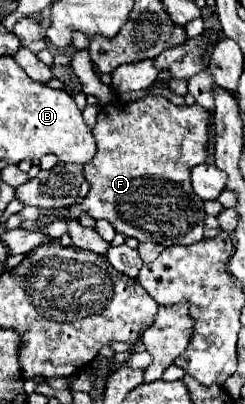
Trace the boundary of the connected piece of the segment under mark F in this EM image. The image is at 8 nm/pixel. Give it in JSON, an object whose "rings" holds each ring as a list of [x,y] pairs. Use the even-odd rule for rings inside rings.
{"rings":[[[147,95],[139,101],[111,101],[103,105],[97,115],[97,125],[93,135],[97,141],[97,155],[91,163],[83,167],[83,175],[91,189],[83,203],[77,205],[79,215],[87,213],[95,221],[109,221],[117,233],[125,237],[135,237],[137,241],[155,241],[169,245],[193,245],[203,239],[205,211],[203,199],[199,199],[191,187],[191,169],[207,161],[211,115],[201,105],[177,107],[165,97]]]}

